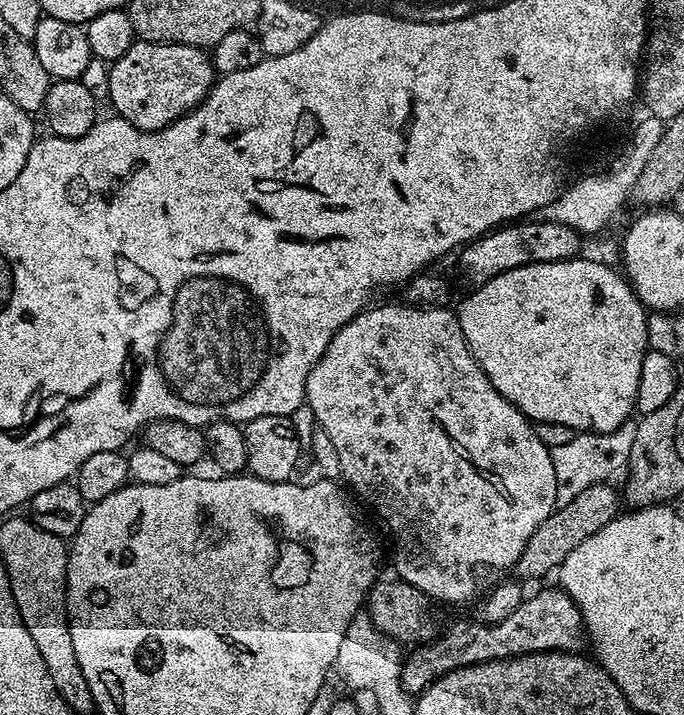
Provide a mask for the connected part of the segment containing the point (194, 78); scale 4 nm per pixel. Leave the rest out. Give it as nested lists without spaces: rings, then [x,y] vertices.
[[[137,39],[136,43],[122,54],[122,58],[111,61],[108,72],[108,100],[119,119],[130,122],[143,132],[161,132],[187,112],[193,112],[206,97],[213,86],[214,65],[212,57],[205,49],[181,44],[155,44]]]

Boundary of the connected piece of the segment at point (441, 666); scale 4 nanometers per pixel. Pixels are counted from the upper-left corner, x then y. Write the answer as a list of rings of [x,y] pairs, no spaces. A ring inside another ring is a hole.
[[[559,586],[544,588],[533,596],[531,593],[518,606],[518,610],[510,614],[510,618],[502,618],[502,622],[497,624],[473,620],[454,621],[448,633],[444,632],[428,643],[413,647],[404,656],[400,678],[405,693],[425,692],[435,680],[456,668],[485,664],[491,660],[509,660],[531,652],[579,653],[583,649],[580,647],[586,644],[582,614]]]

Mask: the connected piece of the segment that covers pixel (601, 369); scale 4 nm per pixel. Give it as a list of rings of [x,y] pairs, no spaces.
[[[573,258],[558,262],[538,262],[537,264],[518,266],[514,270],[506,270],[502,274],[490,278],[490,282],[486,282],[486,286],[467,293],[463,299],[460,308],[458,307],[458,315],[468,349],[472,351],[474,358],[482,366],[486,378],[490,378],[494,390],[498,390],[498,394],[502,394],[502,398],[506,398],[506,402],[510,402],[529,420],[536,424],[558,422],[558,426],[570,426],[573,433],[576,434],[605,433],[621,427],[633,415],[638,394],[638,374],[642,374],[642,358],[650,351],[648,346],[649,313],[640,303],[632,285],[613,265],[604,264],[601,260]]]

